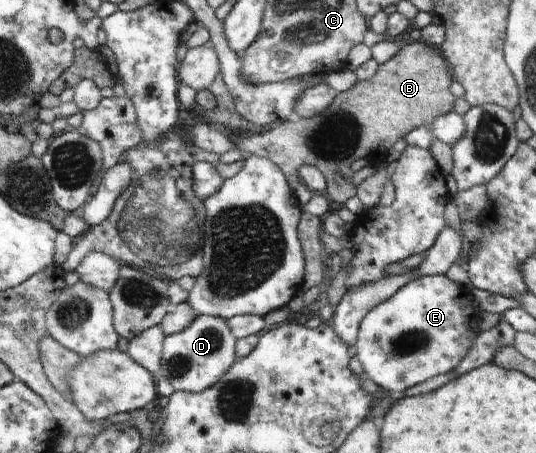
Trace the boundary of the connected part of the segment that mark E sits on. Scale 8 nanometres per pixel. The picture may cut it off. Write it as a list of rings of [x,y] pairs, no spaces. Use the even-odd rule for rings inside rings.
[[[433,275],[409,281],[387,301],[371,309],[361,321],[357,341],[352,349],[363,371],[373,379],[375,385],[391,393],[401,393],[418,383],[455,369],[469,353],[477,333],[479,309],[471,303],[471,287],[457,285],[446,275]]]

